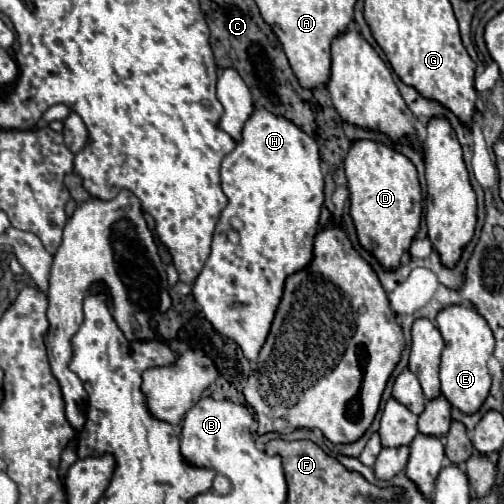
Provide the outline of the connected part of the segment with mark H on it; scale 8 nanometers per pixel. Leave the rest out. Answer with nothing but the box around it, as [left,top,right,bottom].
[192,107,324,363]

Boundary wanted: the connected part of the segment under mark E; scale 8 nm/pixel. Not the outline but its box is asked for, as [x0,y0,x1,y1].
[436,305,494,413]

